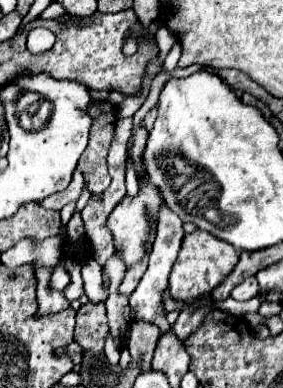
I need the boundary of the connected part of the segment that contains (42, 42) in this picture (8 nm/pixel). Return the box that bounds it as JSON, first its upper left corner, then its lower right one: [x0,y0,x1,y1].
[27,27,55,54]

